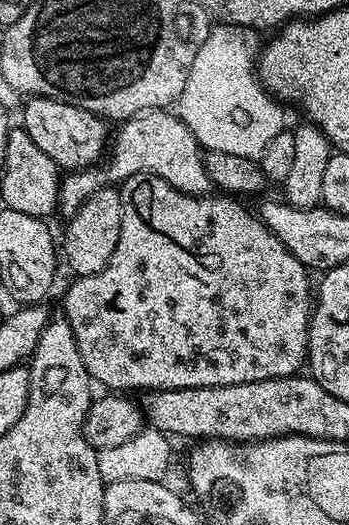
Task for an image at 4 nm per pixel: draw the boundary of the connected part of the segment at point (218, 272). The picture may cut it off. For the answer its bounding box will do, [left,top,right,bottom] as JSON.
[62,174,313,392]

